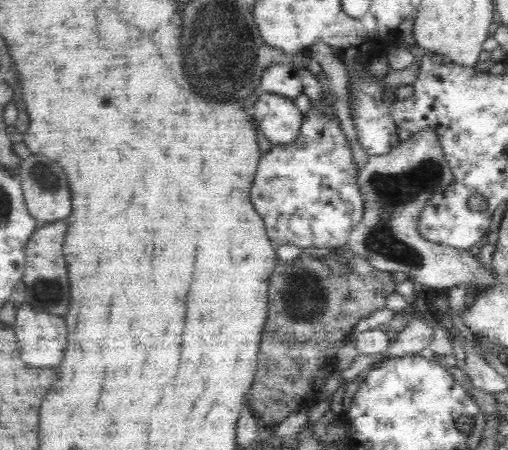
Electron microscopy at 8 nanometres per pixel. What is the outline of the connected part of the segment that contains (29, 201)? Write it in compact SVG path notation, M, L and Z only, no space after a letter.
M31 154L26 159L21 159L17 176L20 178L27 209L40 224L63 220L71 213L72 203L67 187L67 175L55 161L41 154Z

